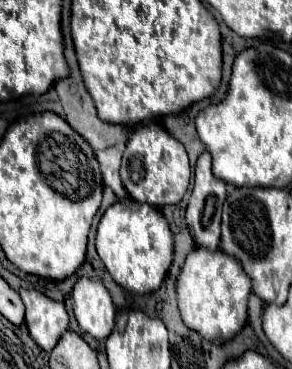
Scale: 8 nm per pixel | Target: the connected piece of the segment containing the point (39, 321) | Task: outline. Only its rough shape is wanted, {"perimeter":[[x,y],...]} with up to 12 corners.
{"perimeter":[[34,289],[18,293],[26,327],[44,351],[54,349],[70,325],[64,303]]}

